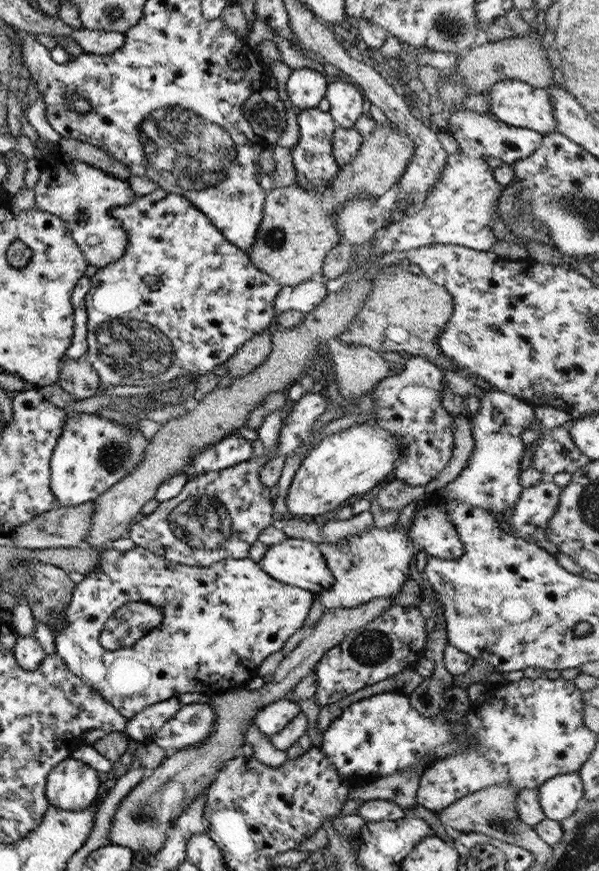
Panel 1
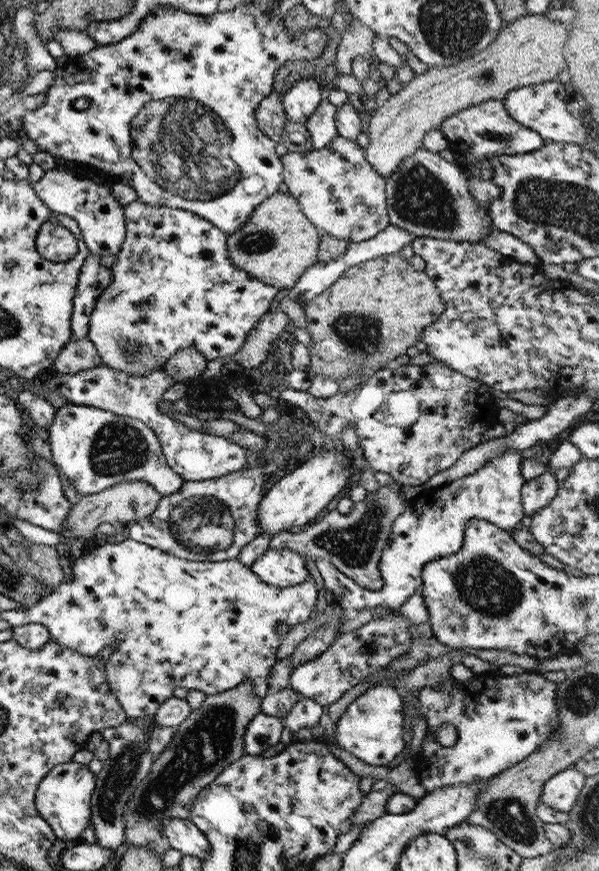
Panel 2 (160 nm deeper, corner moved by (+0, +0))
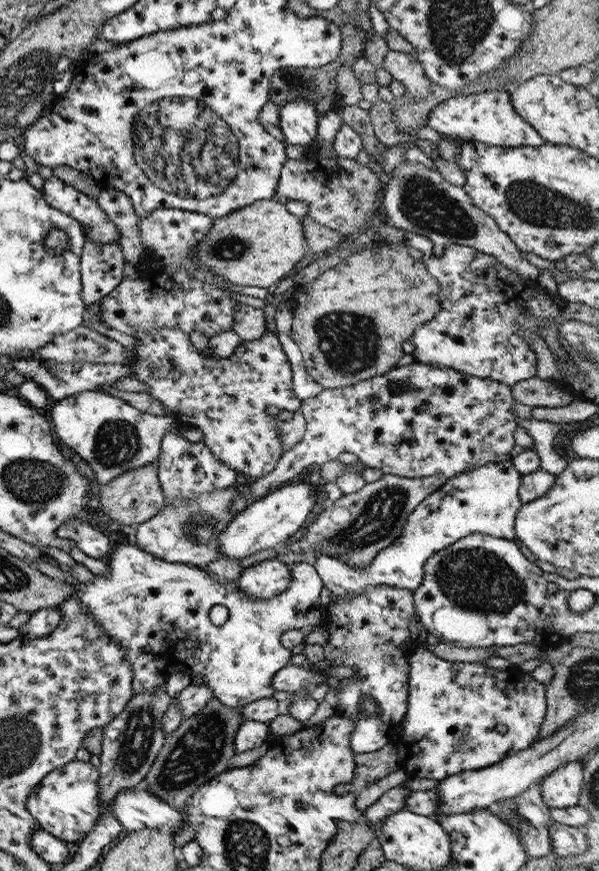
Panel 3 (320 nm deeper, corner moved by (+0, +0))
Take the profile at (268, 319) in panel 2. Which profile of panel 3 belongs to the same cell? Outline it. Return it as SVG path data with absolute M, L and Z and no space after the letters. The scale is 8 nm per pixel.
M237 303L234 306L232 331L243 343L263 336L267 333L263 311L243 303Z

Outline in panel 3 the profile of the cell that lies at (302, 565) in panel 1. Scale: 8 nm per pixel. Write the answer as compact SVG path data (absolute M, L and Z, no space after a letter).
M271 558L242 569L236 580L236 587L244 596L252 597L253 600L273 598L287 588L290 570L291 566Z

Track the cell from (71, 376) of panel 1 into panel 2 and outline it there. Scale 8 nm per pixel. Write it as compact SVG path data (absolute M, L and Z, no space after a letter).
M87 338L71 339L63 345L51 364L58 373L72 375L101 364L95 345Z

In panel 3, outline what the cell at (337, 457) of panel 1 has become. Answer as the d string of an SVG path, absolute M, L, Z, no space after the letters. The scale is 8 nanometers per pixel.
M295 482L297 484L284 484L278 490L268 492L264 498L257 498L242 512L234 514L234 517L224 526L223 532L216 536L217 551L221 558L241 559L257 552L265 552L282 545L307 518L307 514L315 504L316 487Z

